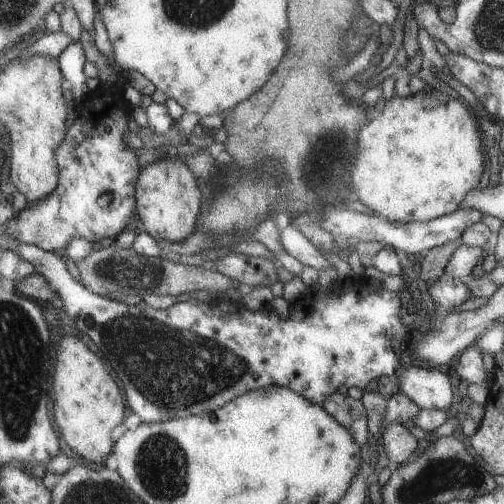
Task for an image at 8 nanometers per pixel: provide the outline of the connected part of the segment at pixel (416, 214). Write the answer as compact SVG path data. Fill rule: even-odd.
M420 89L408 97L392 96L384 102L380 102L376 113L372 119L361 130L358 130L358 154L354 160L355 166L351 166L351 190L355 192L357 200L361 204L373 211L373 216L383 217L391 222L408 223L413 221L430 221L431 219L440 217L441 215L453 212L460 206L463 194L467 194L469 188L474 188L479 182L481 172L484 172L483 154L481 154L481 140L479 140L479 132L477 132L477 124L471 118L471 114L467 112L467 108L449 97L446 101L437 105L433 109L425 109L422 104L422 98L425 92Z

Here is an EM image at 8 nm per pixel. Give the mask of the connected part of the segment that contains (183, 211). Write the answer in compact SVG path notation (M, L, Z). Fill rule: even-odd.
M163 157L144 166L143 174L139 175L139 186L134 186L135 200L137 200L137 216L142 224L142 230L158 240L182 241L188 234L194 232L193 224L197 224L197 212L201 208L201 192L188 166L177 157Z

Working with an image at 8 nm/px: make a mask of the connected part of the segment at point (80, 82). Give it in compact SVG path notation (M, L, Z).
M71 41L57 56L60 73L66 78L67 88L71 90L76 101L87 97L90 90L85 85L85 77L81 71L85 64L85 55L79 41Z

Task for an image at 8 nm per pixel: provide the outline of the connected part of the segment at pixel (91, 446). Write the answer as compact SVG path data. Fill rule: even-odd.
M65 336L59 342L59 354L53 374L52 409L55 426L65 444L87 462L103 462L111 450L109 432L123 418L123 396L113 378L103 370L101 360L77 336Z

